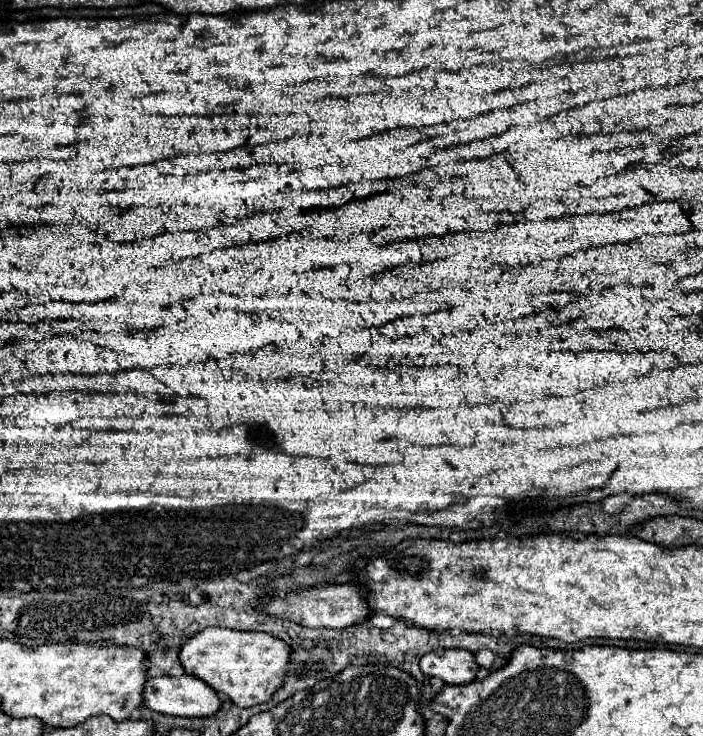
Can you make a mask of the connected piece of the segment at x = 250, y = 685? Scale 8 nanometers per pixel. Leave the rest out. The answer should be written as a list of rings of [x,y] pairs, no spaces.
[[[206,627],[180,647],[180,663],[184,673],[202,679],[216,693],[226,695],[238,707],[252,707],[268,701],[282,685],[286,675],[290,647],[268,633],[236,631],[222,627]]]

